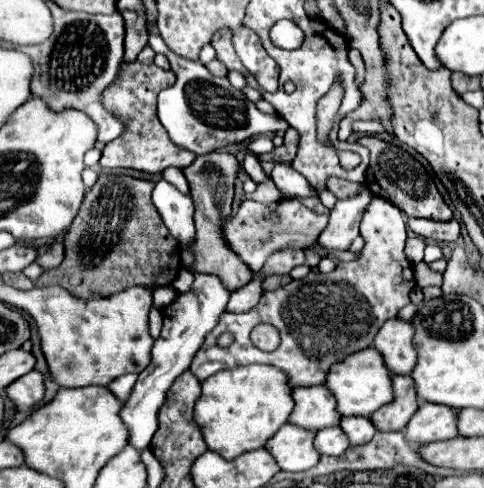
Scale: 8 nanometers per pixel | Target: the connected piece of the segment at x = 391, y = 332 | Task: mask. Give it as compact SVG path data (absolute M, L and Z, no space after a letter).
M390 319L382 325L374 339L374 347L380 349L388 369L396 375L412 373L416 365L416 349L412 345L414 329L410 321Z

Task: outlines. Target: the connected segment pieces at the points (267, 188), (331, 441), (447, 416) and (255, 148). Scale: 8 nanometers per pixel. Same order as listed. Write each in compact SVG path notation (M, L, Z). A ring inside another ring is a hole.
M266 179L264 183L260 183L256 187L256 191L250 195L250 193L244 193L242 201L246 199L252 199L252 201L260 201L264 205L270 205L270 203L278 203L280 201L280 193L276 191L276 185L272 183L272 179Z
M328 427L318 431L314 445L322 455L342 455L350 447L348 437L344 437L344 431L340 427Z
M422 403L416 415L406 425L406 439L410 443L426 445L432 441L448 441L458 435L458 409L436 403Z
M262 135L262 137L252 139L252 141L246 145L246 149L252 151L254 155L262 155L262 153L270 153L270 151L274 149L274 145L272 145L272 139L270 139L270 137Z

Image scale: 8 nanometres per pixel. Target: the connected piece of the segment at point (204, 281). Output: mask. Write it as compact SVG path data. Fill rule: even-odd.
M196 271L192 289L184 295L178 295L166 307L166 311L162 311L164 327L162 327L160 339L156 339L156 343L152 347L152 361L140 373L128 401L120 413L122 421L128 425L132 447L142 451L150 445L152 435L158 429L158 411L166 401L166 393L168 393L170 385L174 383L174 379L178 375L182 375L190 367L190 361L192 361L194 353L200 349L206 333L210 333L214 329L214 325L218 323L218 317L224 313L228 297L230 297L230 293L226 291L226 287L222 285L222 281L216 275L206 275L206 273Z

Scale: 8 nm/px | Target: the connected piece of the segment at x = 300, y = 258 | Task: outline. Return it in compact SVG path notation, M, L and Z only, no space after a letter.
M286 249L286 251L278 251L272 257L268 257L268 261L264 263L262 271L266 275L272 273L290 273L296 265L310 265L316 267L320 263L320 255L310 251L310 249L302 249L302 251L294 251L294 249Z

